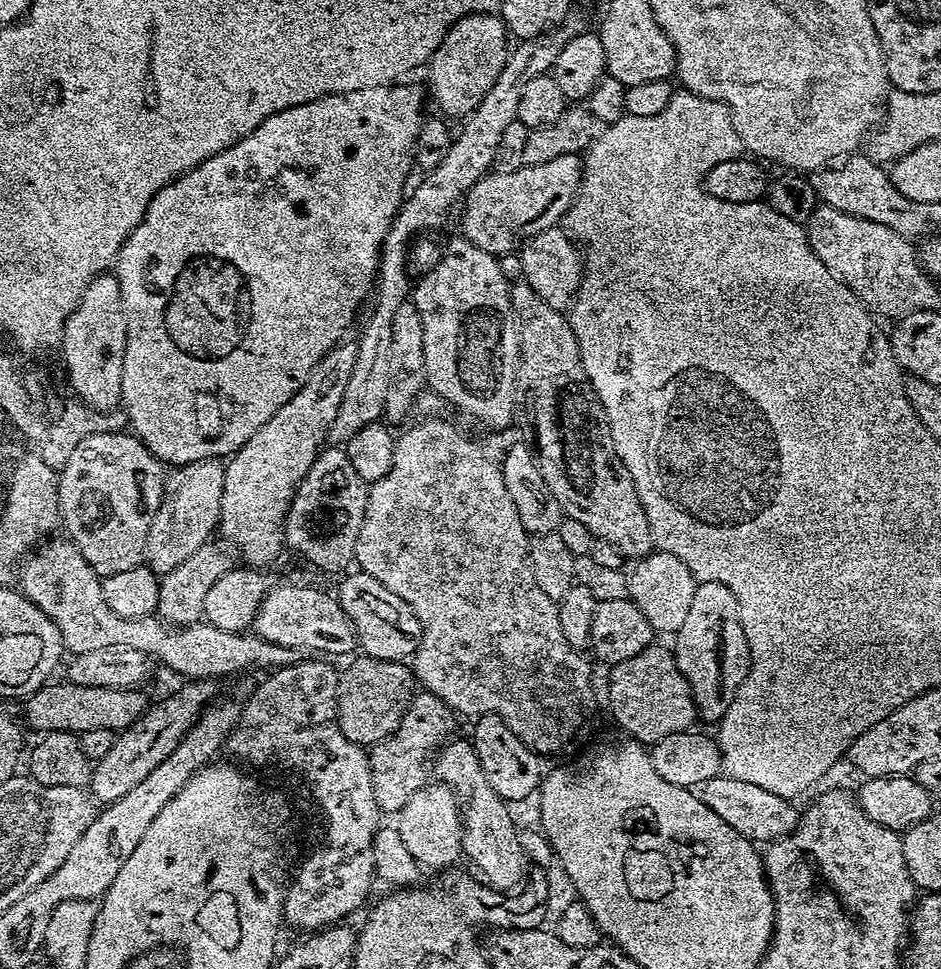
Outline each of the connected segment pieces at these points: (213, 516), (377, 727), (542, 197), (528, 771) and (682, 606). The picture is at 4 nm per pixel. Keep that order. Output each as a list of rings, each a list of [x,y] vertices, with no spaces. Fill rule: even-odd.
[[[216,458],[199,460],[177,467],[173,472],[176,473],[173,476],[171,473],[166,480],[172,493],[157,506],[156,512],[154,508],[148,522],[146,564],[160,574],[186,562],[186,558],[190,558],[190,554],[194,554],[194,550],[198,550],[217,531],[220,522],[224,464]]]
[[[361,655],[345,672],[339,673],[340,693],[336,695],[336,714],[342,734],[350,742],[371,746],[392,734],[404,717],[404,709],[414,695],[414,676],[409,665],[395,660],[375,660]]]
[[[566,154],[563,158],[554,158],[554,162],[544,162],[542,166],[519,168],[514,174],[492,172],[484,176],[463,197],[464,217],[460,220],[464,227],[463,239],[493,254],[515,253],[533,236],[557,223],[556,208],[564,214],[573,207],[580,190],[581,175],[581,157]]]
[[[482,716],[473,724],[476,725],[472,728],[470,743],[476,752],[488,784],[505,802],[524,800],[531,792],[533,795],[542,783],[541,757],[531,748],[527,748],[522,738],[518,738],[518,734],[514,734],[514,730],[510,730],[510,726],[502,718]]]
[[[653,550],[648,556],[637,559],[635,564],[636,569],[626,579],[627,595],[646,616],[656,634],[675,634],[682,622],[686,622],[686,614],[690,614],[698,581],[692,577],[691,570],[686,562],[682,562],[682,558],[663,550]]]

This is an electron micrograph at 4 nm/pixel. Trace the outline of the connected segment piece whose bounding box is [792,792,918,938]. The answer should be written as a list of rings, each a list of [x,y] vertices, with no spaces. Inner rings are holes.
[[[824,792],[808,809],[803,809],[796,831],[792,833],[792,844],[796,848],[804,848],[804,852],[812,852],[820,864],[824,864],[824,872],[832,876],[832,884],[840,888],[840,896],[865,929],[882,930],[888,938],[903,936],[910,928],[910,907],[918,900],[916,884],[904,868],[904,844],[901,833],[890,830],[878,822],[874,822],[860,809],[860,801],[855,795],[842,792]]]

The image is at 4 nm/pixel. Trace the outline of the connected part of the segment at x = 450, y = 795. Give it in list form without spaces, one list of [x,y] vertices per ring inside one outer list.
[[[429,782],[425,784],[422,790],[418,790],[399,809],[400,824],[398,823],[398,831],[402,842],[406,842],[406,850],[410,850],[410,854],[415,858],[416,863],[428,868],[444,868],[447,864],[452,864],[456,859],[462,856],[463,834],[462,827],[462,808],[458,803],[456,793],[443,782]]]

